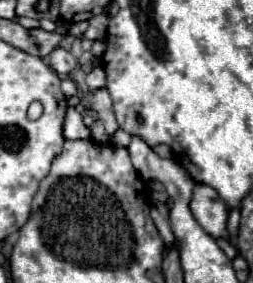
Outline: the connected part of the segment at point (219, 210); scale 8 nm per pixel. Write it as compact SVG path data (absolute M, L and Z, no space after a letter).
M195 185L193 189L193 201L191 211L197 219L197 223L215 239L229 239L227 231L227 217L229 209L225 201L217 195L217 191L209 185Z

